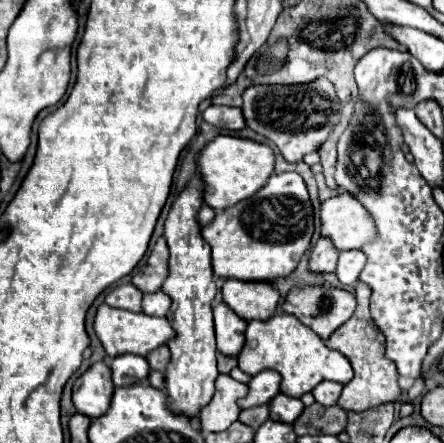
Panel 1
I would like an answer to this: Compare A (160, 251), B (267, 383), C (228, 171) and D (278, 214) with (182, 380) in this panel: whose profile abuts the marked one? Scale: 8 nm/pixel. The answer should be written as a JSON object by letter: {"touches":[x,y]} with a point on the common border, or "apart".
{"A":{"touches":[167,262]},"B":"apart","C":{"touches":[203,185]},"D":{"touches":[210,250]}}

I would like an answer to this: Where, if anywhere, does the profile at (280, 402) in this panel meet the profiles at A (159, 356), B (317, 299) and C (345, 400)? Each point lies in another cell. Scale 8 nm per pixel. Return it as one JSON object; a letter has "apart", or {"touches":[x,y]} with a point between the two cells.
{"A":"apart","B":"apart","C":"apart"}

